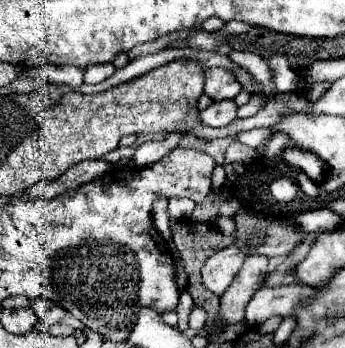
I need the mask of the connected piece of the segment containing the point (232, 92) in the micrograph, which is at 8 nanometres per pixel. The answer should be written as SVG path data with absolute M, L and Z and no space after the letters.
M212 67L206 69L206 85L204 85L204 93L210 95L214 101L222 101L222 99L234 99L240 93L242 85L238 83L238 79L222 67Z

